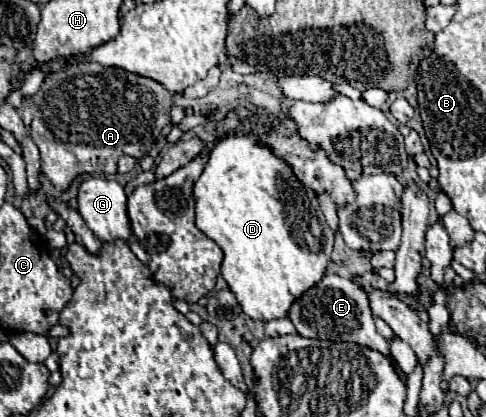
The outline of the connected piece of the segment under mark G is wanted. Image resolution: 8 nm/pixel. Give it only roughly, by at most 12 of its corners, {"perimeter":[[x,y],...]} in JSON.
{"perimeter":[[103,176],[81,182],[77,210],[101,242],[127,240],[123,186]]}

